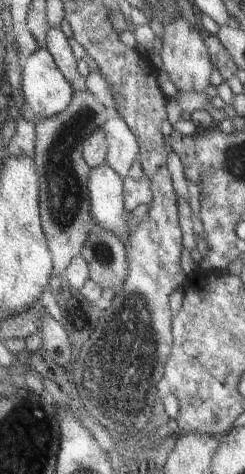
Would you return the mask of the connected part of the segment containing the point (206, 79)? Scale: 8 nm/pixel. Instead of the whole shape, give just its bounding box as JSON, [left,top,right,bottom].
[161,16,215,93]

